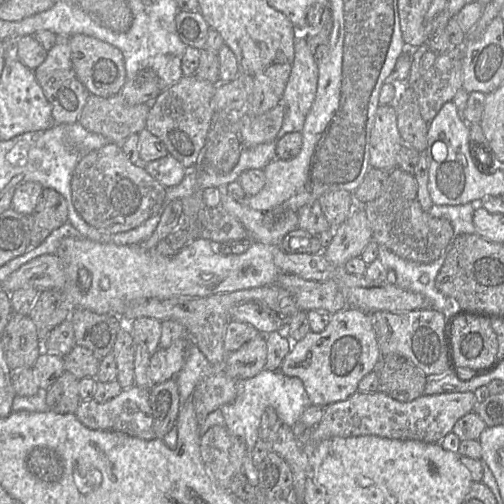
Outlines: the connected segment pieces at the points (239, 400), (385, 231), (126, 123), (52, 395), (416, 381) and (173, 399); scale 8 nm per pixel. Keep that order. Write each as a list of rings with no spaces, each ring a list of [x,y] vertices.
[[[263,369],[257,375],[239,380],[237,383],[237,396],[235,400],[223,405],[220,410],[225,420],[225,426],[230,434],[240,437],[245,441],[245,454],[243,459],[243,472],[251,486],[257,488],[258,470],[252,461],[252,452],[258,440],[259,427],[263,411],[272,407],[279,420],[289,427],[293,427],[300,420],[305,409],[310,406],[309,398],[302,381],[297,377],[288,377],[279,370],[271,371]]]
[[[395,167],[389,172],[379,195],[364,204],[364,209],[372,230],[373,241],[402,259],[422,264],[431,263],[437,260],[446,248],[449,248],[454,239],[451,223],[445,218],[432,217],[422,209],[417,197],[417,182],[414,175],[399,167]]]
[[[119,94],[108,98],[89,95],[79,115],[78,123],[86,130],[99,134],[110,142],[121,144],[130,135],[139,134],[145,129],[150,108],[149,103],[129,105]]]
[[[64,371],[44,392],[48,409],[59,414],[75,414],[81,401],[78,386],[79,379],[72,373]]]
[[[398,355],[382,357],[377,373],[379,391],[401,403],[409,403],[423,395],[428,379],[423,371]]]
[[[175,378],[152,384],[149,404],[153,417],[153,430],[157,438],[163,437],[175,426],[180,409],[178,385]]]

